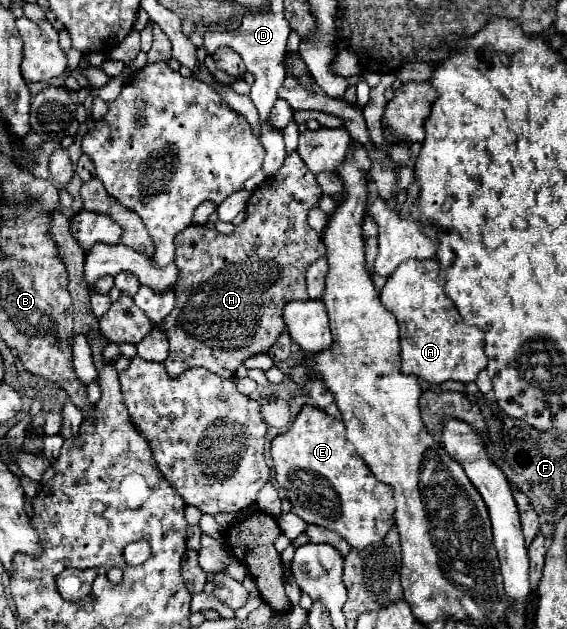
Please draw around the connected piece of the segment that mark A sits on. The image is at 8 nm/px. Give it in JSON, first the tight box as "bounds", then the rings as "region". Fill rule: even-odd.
{"bounds":[380,258,486,384],"region":[[[436,258],[402,262],[388,278],[380,298],[400,326],[400,358],[404,374],[414,374],[432,384],[442,384],[446,380],[468,384],[486,368],[484,332],[478,330],[478,326],[462,322],[454,302],[438,284],[438,272],[440,264]]]}

